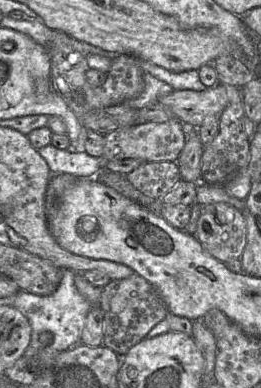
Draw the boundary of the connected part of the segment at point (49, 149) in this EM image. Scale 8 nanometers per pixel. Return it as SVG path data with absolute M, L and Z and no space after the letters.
M51 144L37 151L53 175L71 174L81 179L97 178L97 174L103 167L102 160L92 157L86 152L72 154Z

